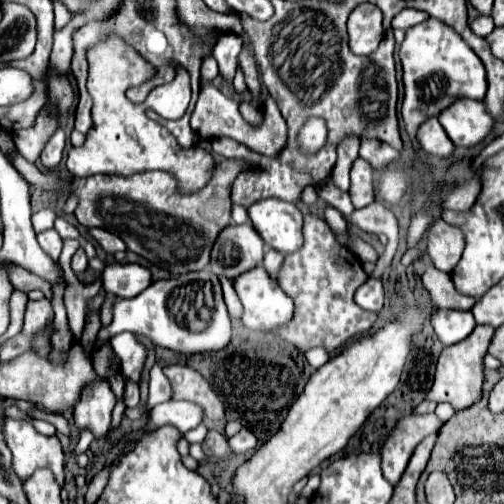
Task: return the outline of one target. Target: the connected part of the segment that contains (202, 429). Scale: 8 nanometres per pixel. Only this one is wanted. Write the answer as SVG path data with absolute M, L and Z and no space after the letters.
M201 423L199 427L195 427L195 429L191 429L191 431L187 431L183 437L189 441L189 443L203 443L203 439L205 439L205 435L207 435L207 427Z

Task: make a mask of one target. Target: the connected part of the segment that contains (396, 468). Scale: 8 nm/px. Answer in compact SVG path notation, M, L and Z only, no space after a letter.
M407 415L397 421L397 425L389 431L387 439L381 445L381 469L385 479L395 485L407 463L413 455L415 447L429 433L437 433L443 423L433 415Z

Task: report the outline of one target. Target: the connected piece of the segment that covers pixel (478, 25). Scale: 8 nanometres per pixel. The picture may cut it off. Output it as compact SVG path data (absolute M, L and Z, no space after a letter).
M479 15L479 17L471 23L473 33L475 33L475 35L479 35L479 37L487 37L487 35L489 35L494 28L495 25L493 19L491 19L489 15Z

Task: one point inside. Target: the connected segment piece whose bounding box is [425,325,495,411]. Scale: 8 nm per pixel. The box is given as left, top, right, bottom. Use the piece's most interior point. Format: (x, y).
(459, 377)

